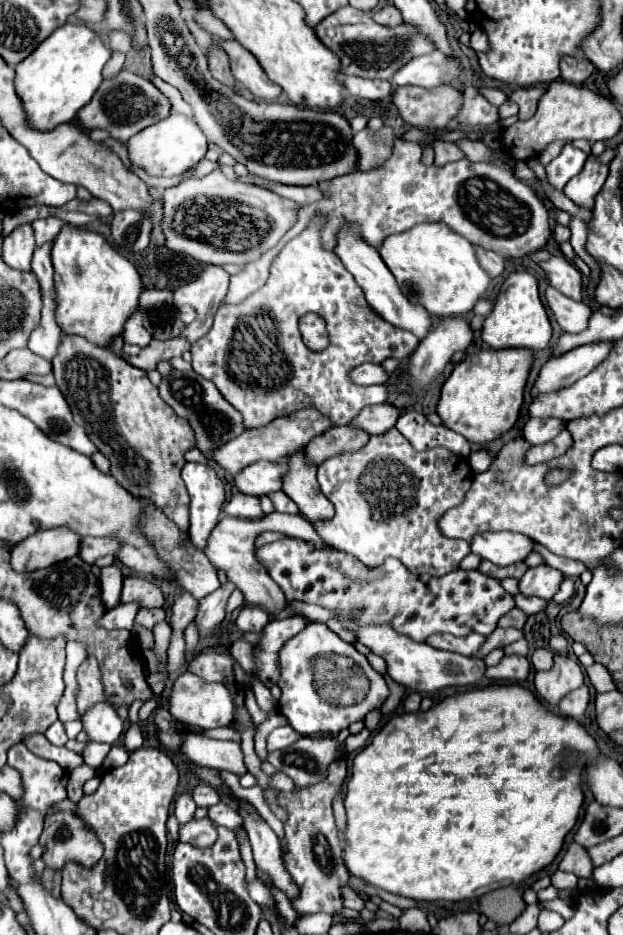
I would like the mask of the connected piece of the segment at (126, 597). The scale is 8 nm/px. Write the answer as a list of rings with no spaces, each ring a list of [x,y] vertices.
[[[128,575],[124,577],[124,589],[122,589],[122,603],[128,601],[140,601],[142,607],[162,607],[164,597],[156,583],[152,583],[146,577]]]

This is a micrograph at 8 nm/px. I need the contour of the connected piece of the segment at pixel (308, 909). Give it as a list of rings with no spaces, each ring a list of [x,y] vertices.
[[[334,761],[328,767],[326,779],[310,787],[294,787],[294,791],[276,791],[276,803],[288,817],[284,821],[284,837],[280,839],[282,861],[290,877],[294,879],[300,895],[292,899],[292,907],[298,915],[328,913],[340,915],[344,909],[342,889],[348,887],[350,873],[342,861],[342,843],[332,815],[332,799],[340,791],[346,777],[346,761]]]

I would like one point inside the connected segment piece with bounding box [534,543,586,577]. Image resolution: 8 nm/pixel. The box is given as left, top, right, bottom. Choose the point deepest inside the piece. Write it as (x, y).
(570, 568)

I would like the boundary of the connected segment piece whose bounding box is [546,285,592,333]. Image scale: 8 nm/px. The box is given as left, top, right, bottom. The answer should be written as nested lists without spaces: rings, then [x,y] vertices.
[[[550,285],[546,289],[546,301],[548,301],[558,325],[566,333],[582,333],[588,327],[592,309],[586,303],[578,303],[574,299],[562,295],[560,291],[556,291]]]

